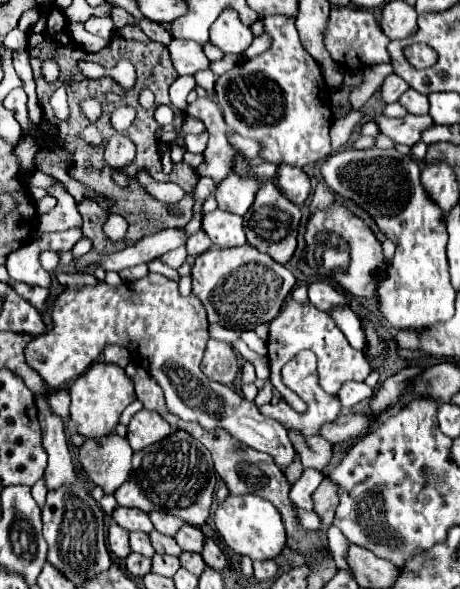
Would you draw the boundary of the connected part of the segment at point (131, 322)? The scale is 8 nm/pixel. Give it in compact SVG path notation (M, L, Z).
M148 272L148 276L138 278L134 282L122 282L120 286L108 286L106 282L98 282L94 286L64 288L64 292L58 294L52 304L52 330L38 336L38 340L32 340L24 348L24 354L26 354L28 366L34 368L48 386L60 388L76 380L80 374L84 374L100 358L100 354L104 352L108 344L126 348L132 360L138 362L164 390L164 398L170 412L176 412L176 416L180 416L182 420L194 420L202 424L204 428L226 428L242 444L270 454L276 466L282 472L286 472L286 468L294 462L294 456L296 456L286 428L280 422L268 416L262 416L254 402L244 400L232 388L212 382L202 374L200 362L202 362L202 354L208 340L210 340L208 320L206 320L206 310L202 302L194 294L182 296L178 292L178 282L162 274Z

